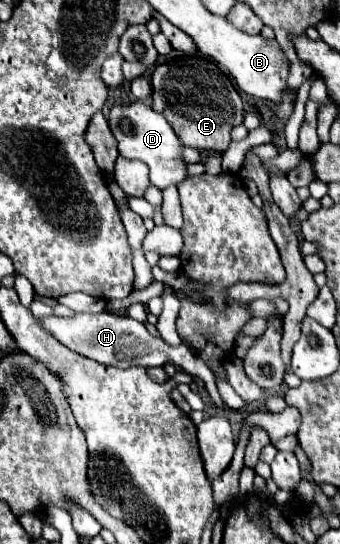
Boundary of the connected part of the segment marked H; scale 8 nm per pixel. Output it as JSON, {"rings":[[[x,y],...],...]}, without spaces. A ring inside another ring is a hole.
{"rings":[[[76,312],[72,318],[58,318],[58,316],[50,316],[50,318],[36,318],[40,322],[40,326],[44,330],[48,330],[50,334],[54,334],[54,338],[58,338],[58,342],[62,342],[64,346],[68,346],[70,350],[74,350],[80,356],[92,358],[100,364],[110,364],[110,366],[118,366],[118,368],[130,368],[130,366],[164,366],[168,360],[186,370],[190,376],[196,376],[204,382],[208,394],[212,396],[216,406],[224,406],[218,390],[216,390],[216,380],[212,370],[204,364],[204,360],[186,344],[180,346],[168,346],[162,338],[152,336],[146,326],[138,320],[132,318],[120,318],[112,312],[98,312],[98,314],[84,314],[84,312]]]}

